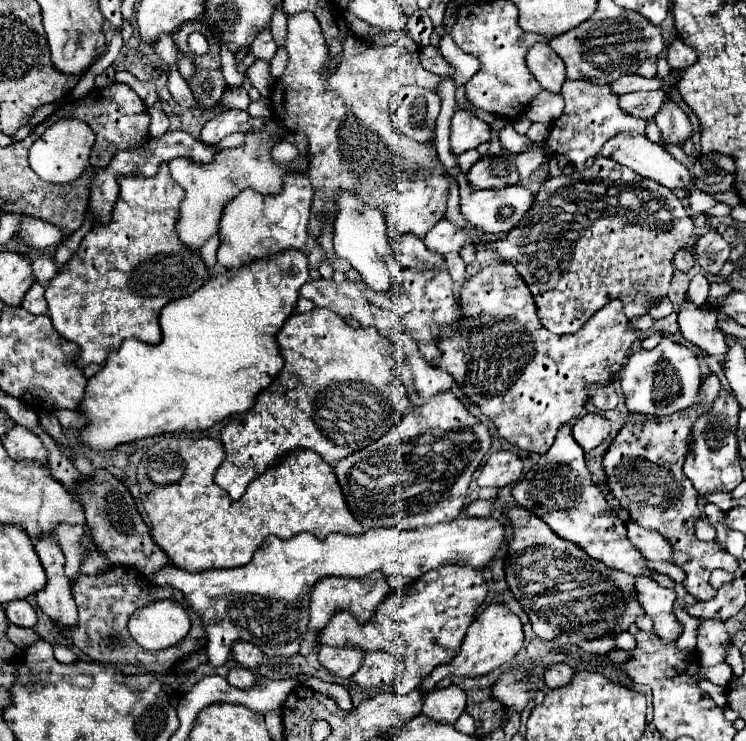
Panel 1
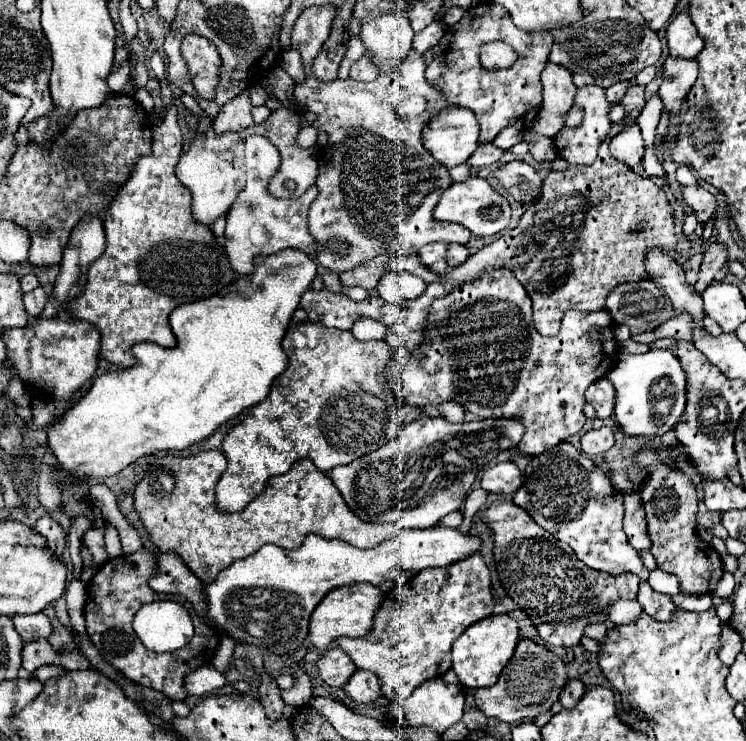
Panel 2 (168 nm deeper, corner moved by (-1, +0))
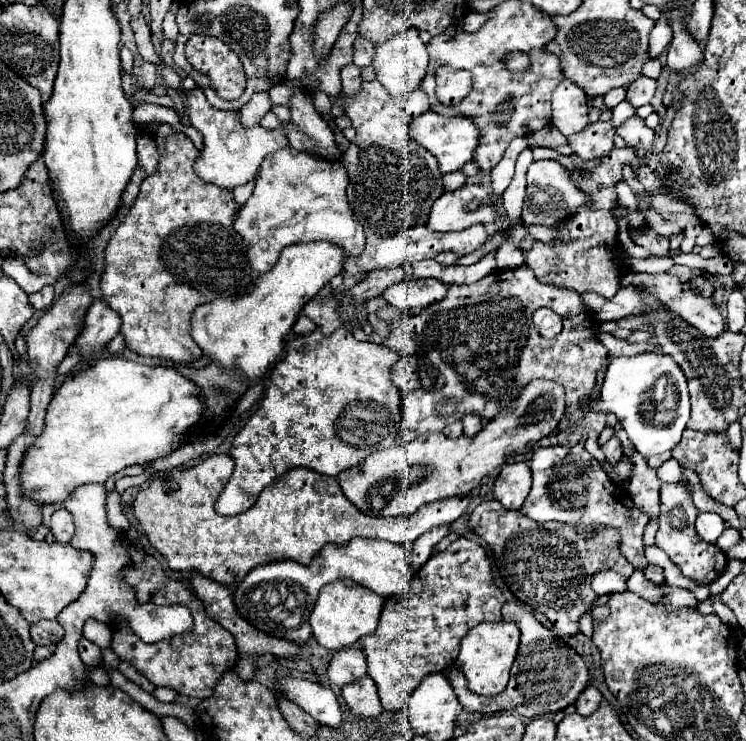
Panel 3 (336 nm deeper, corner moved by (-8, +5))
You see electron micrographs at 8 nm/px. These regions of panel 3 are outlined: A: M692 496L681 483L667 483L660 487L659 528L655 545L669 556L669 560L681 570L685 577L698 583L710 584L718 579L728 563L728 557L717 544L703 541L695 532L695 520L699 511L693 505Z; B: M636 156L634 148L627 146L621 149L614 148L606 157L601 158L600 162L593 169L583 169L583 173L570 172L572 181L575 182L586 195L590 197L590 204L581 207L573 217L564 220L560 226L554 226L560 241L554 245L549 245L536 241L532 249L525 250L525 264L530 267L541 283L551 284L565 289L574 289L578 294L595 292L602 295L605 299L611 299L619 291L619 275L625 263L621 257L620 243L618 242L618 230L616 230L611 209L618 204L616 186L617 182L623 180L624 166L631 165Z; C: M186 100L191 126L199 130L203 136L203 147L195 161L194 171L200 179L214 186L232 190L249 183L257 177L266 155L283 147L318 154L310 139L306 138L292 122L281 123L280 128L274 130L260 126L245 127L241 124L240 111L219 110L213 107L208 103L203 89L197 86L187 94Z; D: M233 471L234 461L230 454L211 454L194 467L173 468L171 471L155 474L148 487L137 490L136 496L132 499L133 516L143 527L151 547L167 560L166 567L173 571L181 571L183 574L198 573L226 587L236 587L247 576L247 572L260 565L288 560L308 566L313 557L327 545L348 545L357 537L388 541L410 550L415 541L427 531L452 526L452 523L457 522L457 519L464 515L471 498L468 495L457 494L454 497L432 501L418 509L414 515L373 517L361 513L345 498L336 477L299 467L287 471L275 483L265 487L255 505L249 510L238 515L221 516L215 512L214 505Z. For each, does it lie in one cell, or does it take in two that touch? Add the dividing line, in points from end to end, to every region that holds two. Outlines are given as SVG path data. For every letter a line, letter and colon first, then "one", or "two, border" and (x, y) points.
A: one
B: one
C: one
D: one

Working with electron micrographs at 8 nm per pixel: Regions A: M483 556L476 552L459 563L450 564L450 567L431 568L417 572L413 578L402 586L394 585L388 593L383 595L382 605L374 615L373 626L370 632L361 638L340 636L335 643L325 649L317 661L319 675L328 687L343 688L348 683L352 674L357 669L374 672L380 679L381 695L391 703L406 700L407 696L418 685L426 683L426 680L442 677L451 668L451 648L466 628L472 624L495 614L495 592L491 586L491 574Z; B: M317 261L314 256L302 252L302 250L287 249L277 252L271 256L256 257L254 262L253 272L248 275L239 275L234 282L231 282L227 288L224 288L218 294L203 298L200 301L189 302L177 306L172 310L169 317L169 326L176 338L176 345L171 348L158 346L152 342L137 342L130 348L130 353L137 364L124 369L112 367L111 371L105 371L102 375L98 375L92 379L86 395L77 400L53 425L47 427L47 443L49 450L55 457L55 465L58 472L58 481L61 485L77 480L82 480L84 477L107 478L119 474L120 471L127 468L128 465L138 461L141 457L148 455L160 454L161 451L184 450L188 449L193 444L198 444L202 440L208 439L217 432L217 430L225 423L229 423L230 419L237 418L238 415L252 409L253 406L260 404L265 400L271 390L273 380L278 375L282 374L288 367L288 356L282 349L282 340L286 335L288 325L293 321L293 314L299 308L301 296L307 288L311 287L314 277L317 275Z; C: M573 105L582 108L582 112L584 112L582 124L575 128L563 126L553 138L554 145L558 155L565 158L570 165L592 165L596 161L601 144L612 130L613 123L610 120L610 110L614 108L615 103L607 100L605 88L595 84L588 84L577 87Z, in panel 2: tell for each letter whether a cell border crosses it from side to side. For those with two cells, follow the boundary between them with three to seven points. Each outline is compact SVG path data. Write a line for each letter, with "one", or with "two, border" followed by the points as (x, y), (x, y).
A: two, border (334, 644), (345, 653), (357, 668)
B: one
C: one

